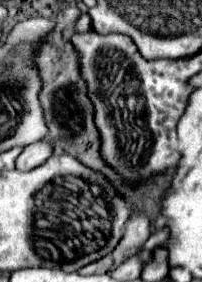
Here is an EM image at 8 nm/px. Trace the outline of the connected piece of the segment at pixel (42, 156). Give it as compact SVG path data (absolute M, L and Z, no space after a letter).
M37 141L37 143L31 143L27 145L19 159L17 159L17 169L21 171L29 171L29 169L35 169L39 167L41 163L45 163L53 153L53 143L51 141Z

